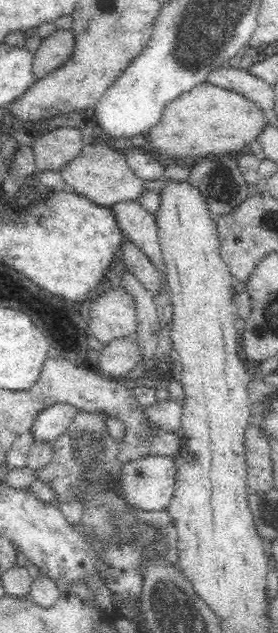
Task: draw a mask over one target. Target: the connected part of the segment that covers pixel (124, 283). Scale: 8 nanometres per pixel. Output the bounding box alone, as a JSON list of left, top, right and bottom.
[119,266,158,358]

